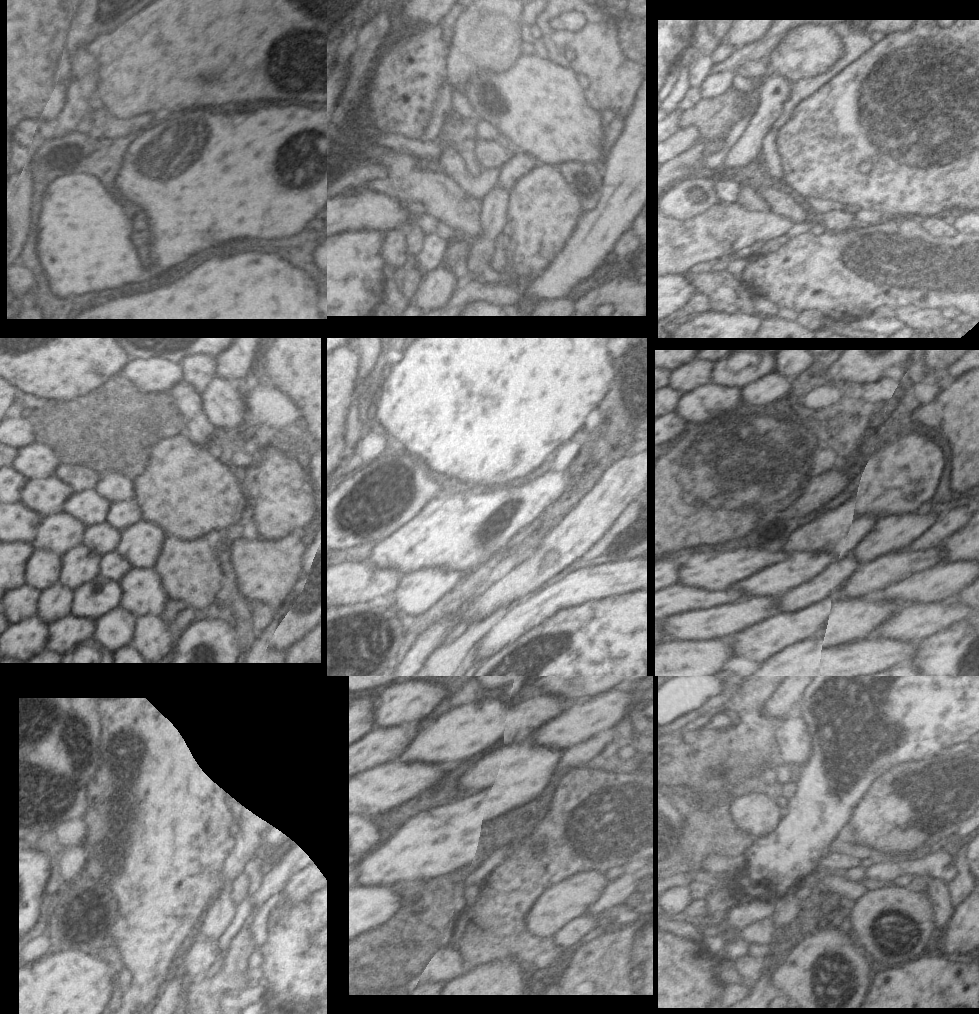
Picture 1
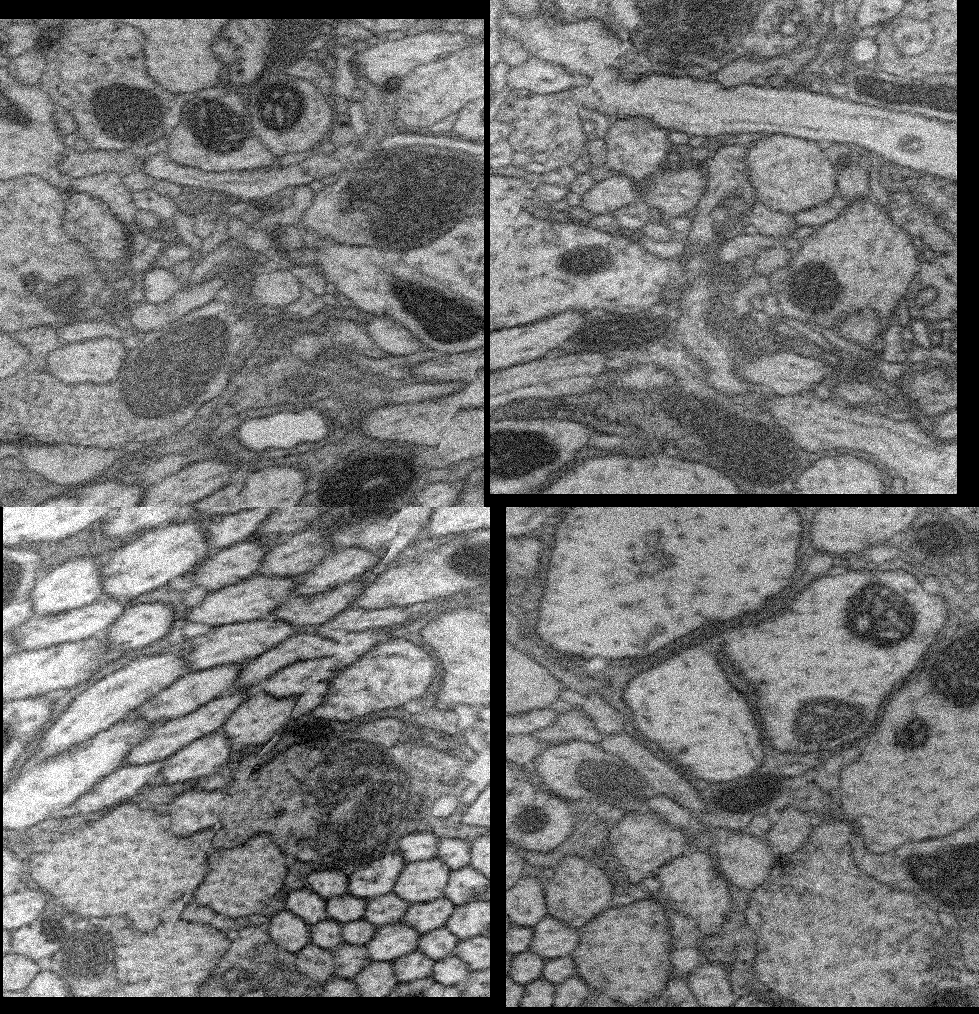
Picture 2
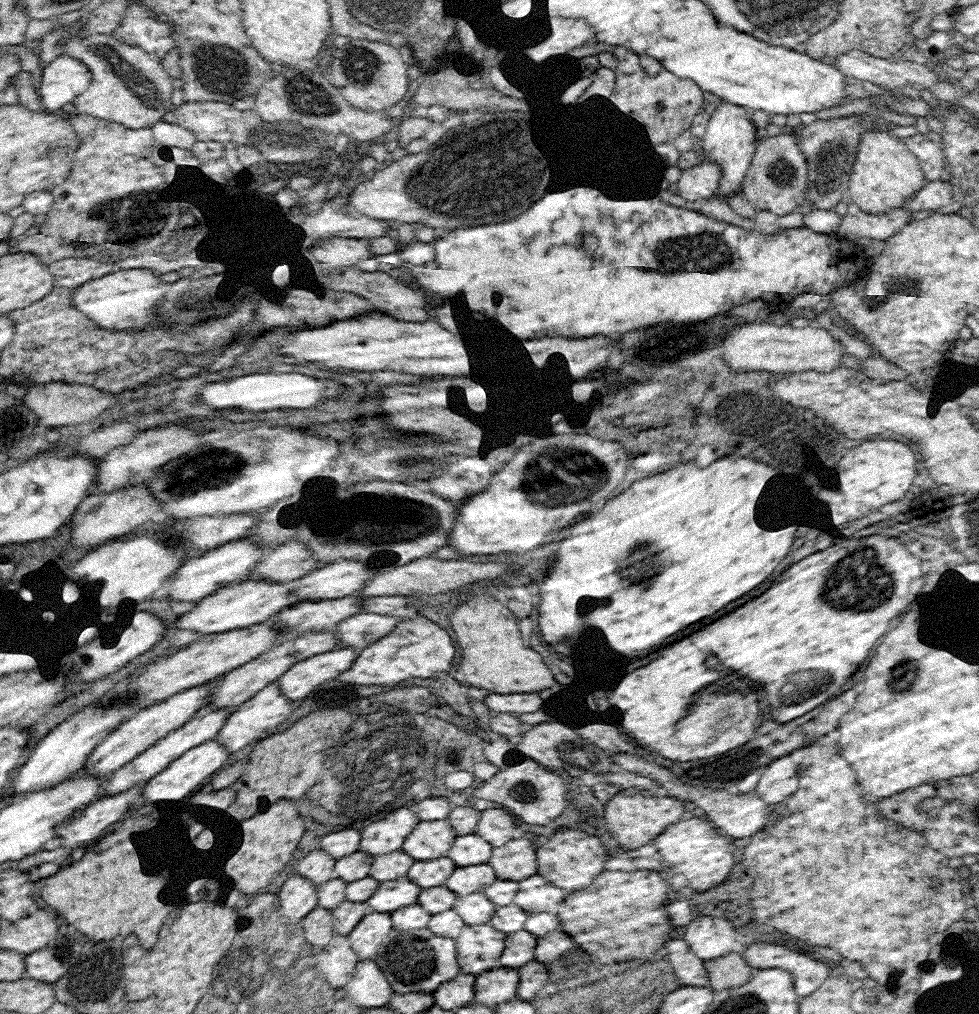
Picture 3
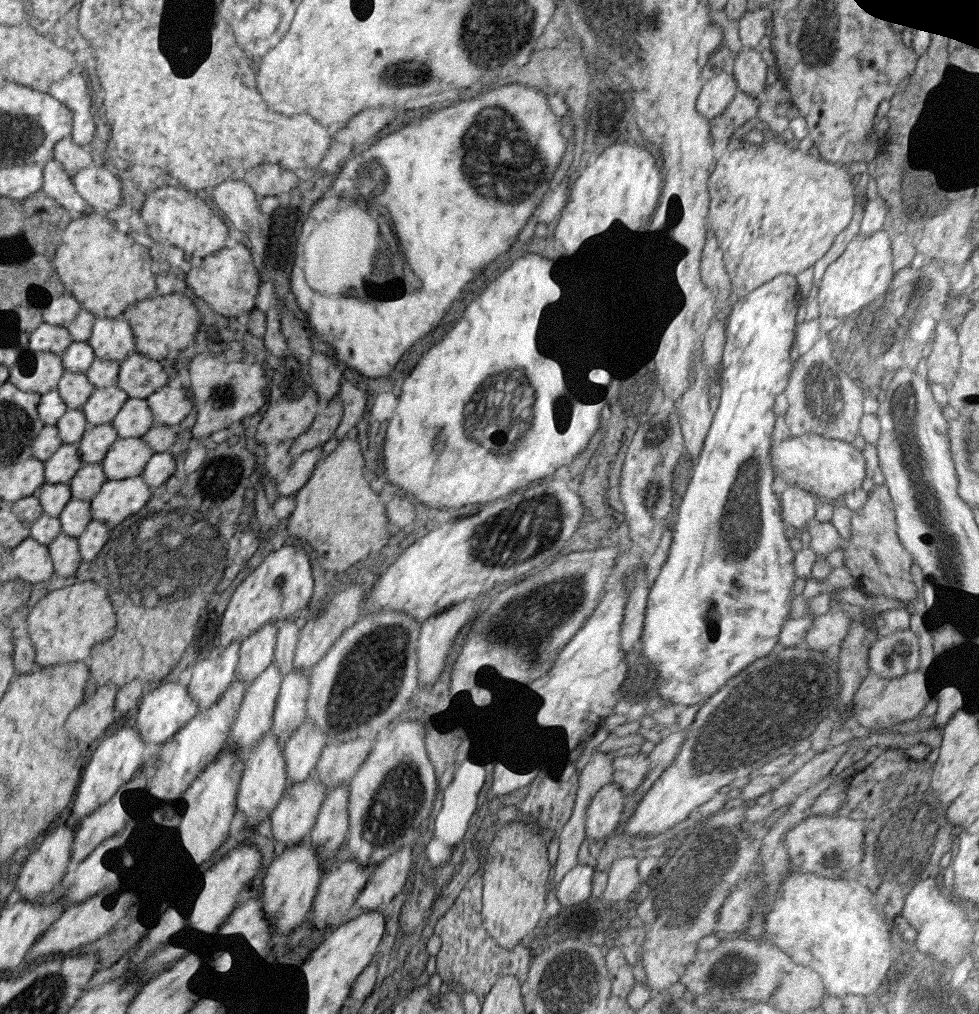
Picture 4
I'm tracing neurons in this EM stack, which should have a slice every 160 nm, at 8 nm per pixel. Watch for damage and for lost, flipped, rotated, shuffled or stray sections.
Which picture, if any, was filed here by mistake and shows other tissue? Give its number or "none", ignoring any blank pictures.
none

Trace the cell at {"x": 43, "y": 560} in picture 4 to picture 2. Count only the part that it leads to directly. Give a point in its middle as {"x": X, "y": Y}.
{"x": 290, "y": 935}

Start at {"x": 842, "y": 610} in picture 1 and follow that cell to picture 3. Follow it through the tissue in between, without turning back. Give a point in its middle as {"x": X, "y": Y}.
{"x": 235, "y": 608}

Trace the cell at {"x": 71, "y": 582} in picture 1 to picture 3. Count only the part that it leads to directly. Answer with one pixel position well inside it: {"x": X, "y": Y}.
{"x": 476, "y": 910}

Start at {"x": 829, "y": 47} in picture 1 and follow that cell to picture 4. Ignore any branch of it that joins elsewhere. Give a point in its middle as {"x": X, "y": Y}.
{"x": 821, "y": 467}

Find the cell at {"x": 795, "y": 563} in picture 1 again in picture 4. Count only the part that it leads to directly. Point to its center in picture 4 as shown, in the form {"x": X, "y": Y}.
{"x": 207, "y": 680}

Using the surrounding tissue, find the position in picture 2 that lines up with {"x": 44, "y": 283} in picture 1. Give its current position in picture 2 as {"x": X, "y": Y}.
{"x": 633, "y": 711}

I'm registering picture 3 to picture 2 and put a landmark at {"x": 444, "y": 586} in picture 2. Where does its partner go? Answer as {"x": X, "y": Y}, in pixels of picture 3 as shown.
{"x": 486, "y": 591}

